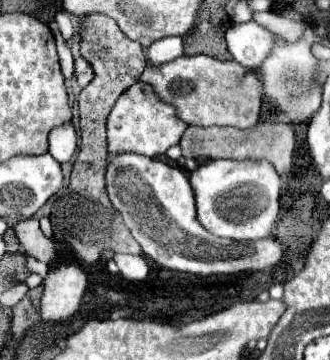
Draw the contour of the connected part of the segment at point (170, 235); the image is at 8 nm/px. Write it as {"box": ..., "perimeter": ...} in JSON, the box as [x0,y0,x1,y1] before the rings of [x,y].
{"box":[105,153,283,277],"perimeter":[[[139,153],[107,155],[105,181],[113,207],[121,213],[143,253],[165,269],[185,271],[201,277],[231,275],[273,267],[283,255],[283,247],[273,237],[239,243],[205,231],[197,221],[195,197],[187,175],[179,167],[171,167],[165,161]]]}

